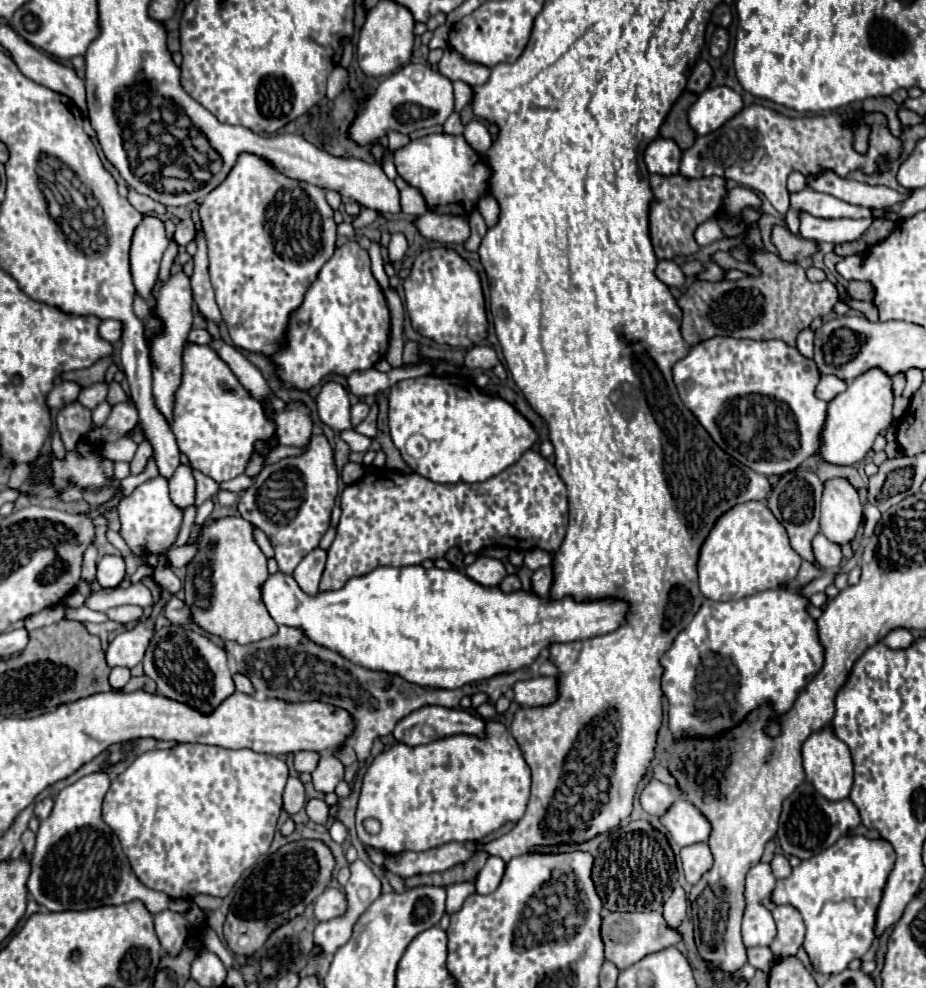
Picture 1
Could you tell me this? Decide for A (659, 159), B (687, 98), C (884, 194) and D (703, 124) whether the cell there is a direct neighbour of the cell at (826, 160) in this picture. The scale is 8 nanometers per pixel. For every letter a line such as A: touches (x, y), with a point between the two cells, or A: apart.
A: touches (680, 162)
B: touches (691, 145)
C: touches (828, 170)
D: touches (721, 125)

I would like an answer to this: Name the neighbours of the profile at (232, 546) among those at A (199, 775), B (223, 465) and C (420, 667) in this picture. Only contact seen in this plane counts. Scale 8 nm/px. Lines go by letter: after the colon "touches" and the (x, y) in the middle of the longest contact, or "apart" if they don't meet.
A: apart
B: apart
C: touches (264, 604)

